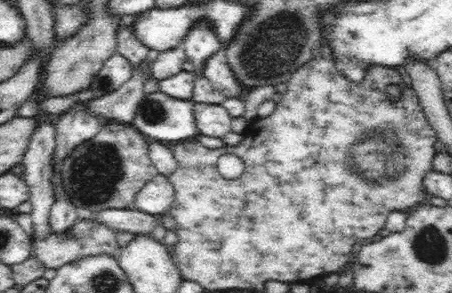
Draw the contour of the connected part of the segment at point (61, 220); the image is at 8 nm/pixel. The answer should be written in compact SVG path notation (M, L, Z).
M57 166L55 167L55 176L52 177L52 183L55 183L54 196L55 201L50 213L51 235L63 235L67 229L73 227L80 218L80 211L75 205L71 204L71 200L60 185Z

